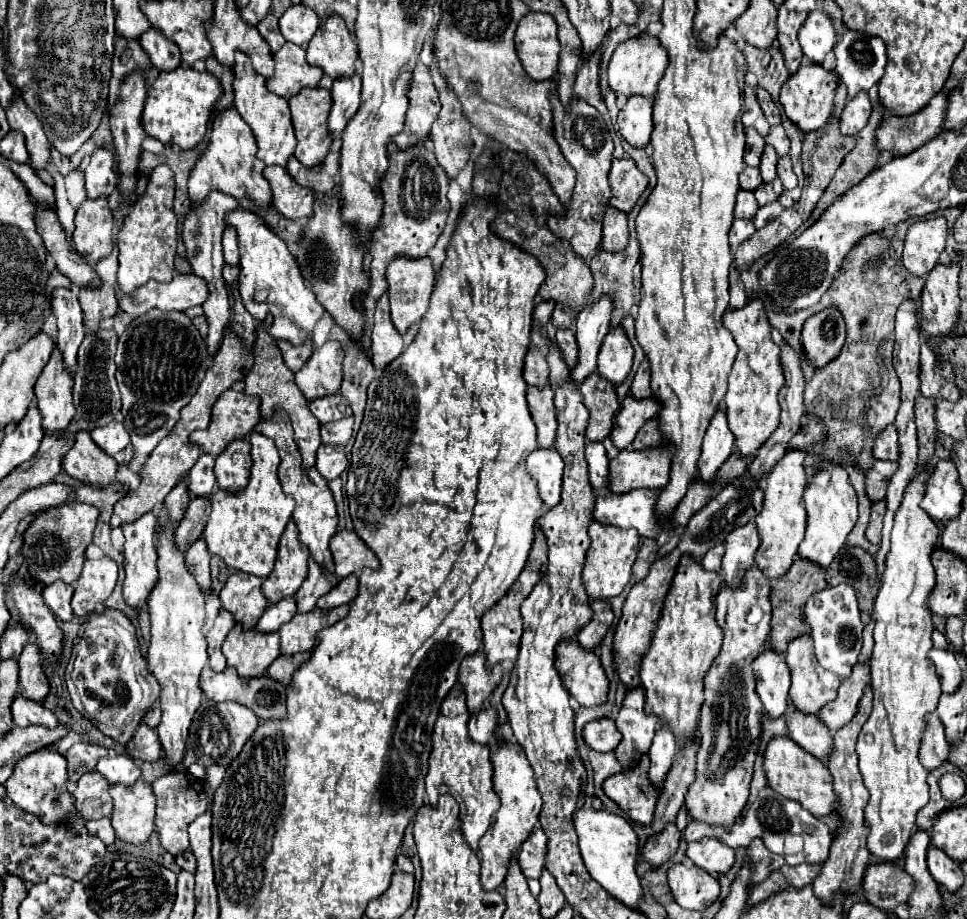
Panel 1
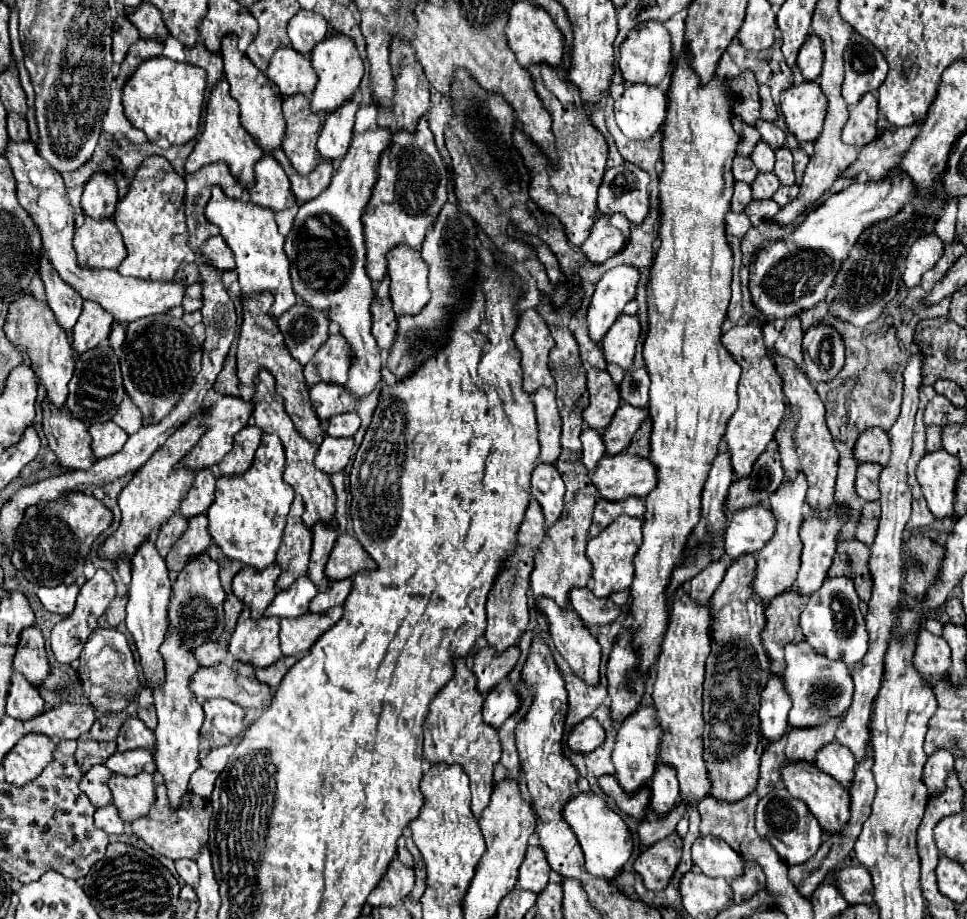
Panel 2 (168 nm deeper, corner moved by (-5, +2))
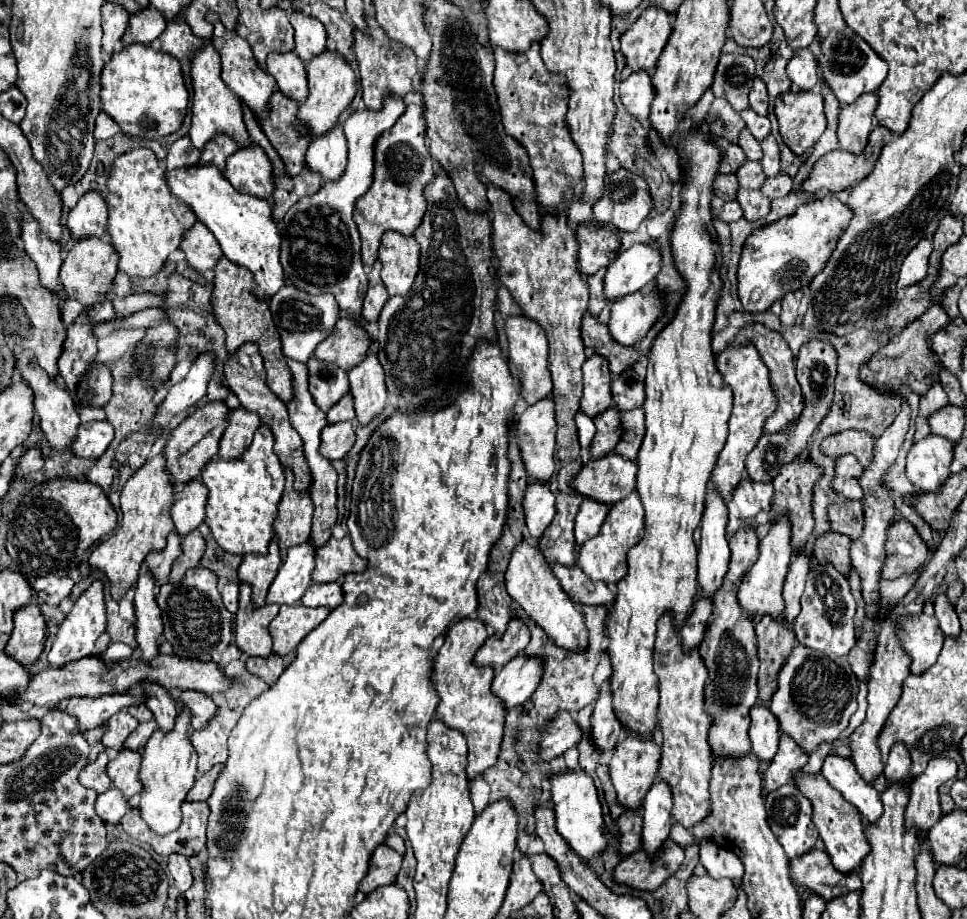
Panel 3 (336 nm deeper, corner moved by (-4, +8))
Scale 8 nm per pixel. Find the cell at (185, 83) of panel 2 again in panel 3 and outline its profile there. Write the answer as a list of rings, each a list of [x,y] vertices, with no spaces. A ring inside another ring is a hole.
[[[129,45],[105,63],[101,73],[101,101],[103,111],[115,119],[125,135],[139,139],[159,139],[175,133],[187,115],[189,91],[185,87],[181,63],[145,45]]]

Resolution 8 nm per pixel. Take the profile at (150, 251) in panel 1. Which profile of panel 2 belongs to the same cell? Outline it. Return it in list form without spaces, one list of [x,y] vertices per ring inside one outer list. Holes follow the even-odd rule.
[[[160,155],[144,159],[144,163],[136,169],[128,193],[118,199],[112,215],[128,249],[128,257],[118,267],[120,275],[150,281],[174,279],[186,253],[192,251],[188,245],[188,227],[184,217],[184,187],[184,179],[172,169],[168,159]]]

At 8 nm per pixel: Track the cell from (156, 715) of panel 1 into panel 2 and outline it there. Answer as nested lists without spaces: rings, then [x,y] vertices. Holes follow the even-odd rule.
[[[154,705],[150,707],[138,707],[138,719],[142,719],[142,723],[148,727],[148,729],[154,729],[156,727],[156,709]]]

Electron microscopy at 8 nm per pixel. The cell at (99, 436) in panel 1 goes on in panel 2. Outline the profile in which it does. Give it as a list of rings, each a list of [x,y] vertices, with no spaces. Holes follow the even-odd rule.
[[[106,421],[106,423],[100,423],[100,425],[94,423],[90,427],[90,437],[92,437],[90,447],[92,447],[92,453],[94,453],[96,459],[118,453],[128,439],[126,431],[120,429],[114,421]]]

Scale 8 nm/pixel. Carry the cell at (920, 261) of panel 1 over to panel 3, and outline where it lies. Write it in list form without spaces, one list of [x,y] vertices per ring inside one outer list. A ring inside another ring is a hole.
[[[931,239],[919,241],[919,245],[915,245],[915,249],[909,251],[909,255],[905,257],[905,261],[901,265],[901,273],[899,273],[899,281],[897,281],[899,287],[915,285],[917,281],[923,281],[927,277],[927,261],[929,261],[931,251],[933,251]]]

